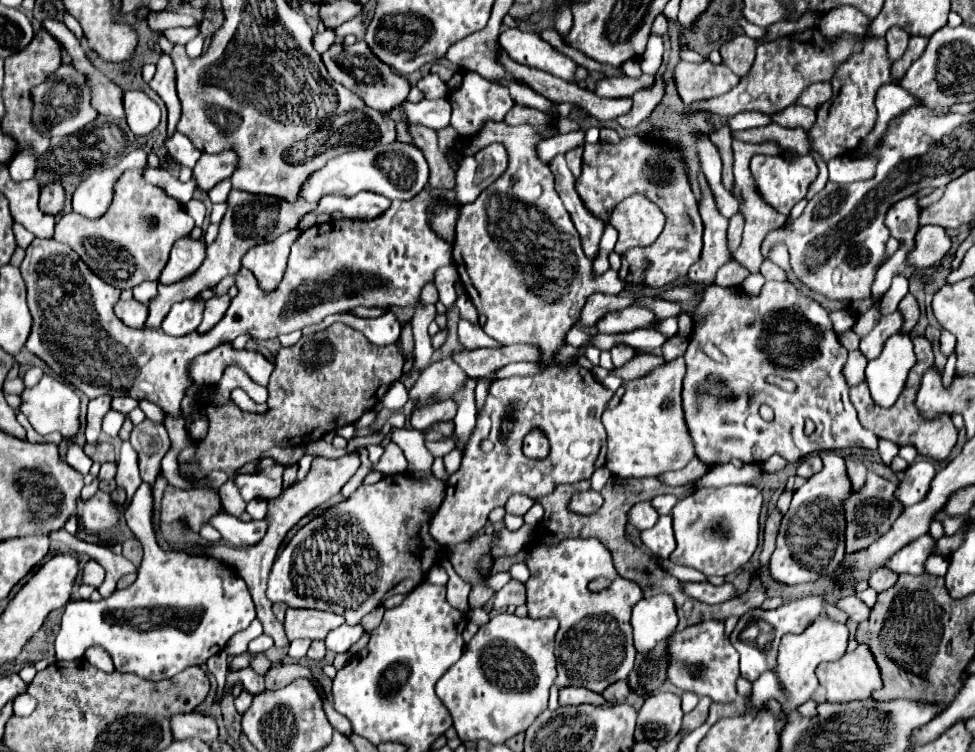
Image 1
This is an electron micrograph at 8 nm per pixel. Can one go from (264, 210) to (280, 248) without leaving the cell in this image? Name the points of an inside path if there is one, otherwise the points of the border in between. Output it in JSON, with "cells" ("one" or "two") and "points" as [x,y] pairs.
{"cells":"two","points":[[242,267],[242,258],[252,248],[260,244],[272,243],[284,232],[289,232],[299,227]]}

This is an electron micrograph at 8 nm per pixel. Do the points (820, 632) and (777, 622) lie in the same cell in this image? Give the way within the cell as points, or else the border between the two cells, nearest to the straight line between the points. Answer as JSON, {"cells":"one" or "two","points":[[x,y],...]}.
{"cells":"two","points":[[752,682],[757,680],[766,670],[773,668],[781,639],[785,635],[804,632],[808,626],[816,623],[816,620],[824,614]]}

